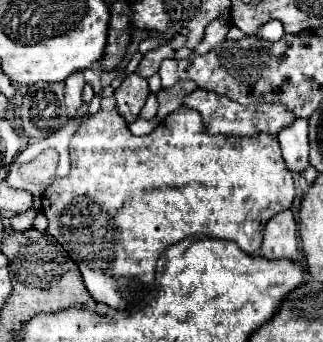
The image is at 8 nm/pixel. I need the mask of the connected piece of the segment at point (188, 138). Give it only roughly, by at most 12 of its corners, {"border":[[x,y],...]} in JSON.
{"border":[[182,106],[70,140],[48,234],[126,310],[192,234],[256,254],[294,180],[270,134]]}

